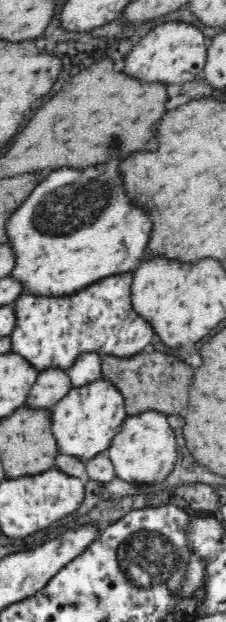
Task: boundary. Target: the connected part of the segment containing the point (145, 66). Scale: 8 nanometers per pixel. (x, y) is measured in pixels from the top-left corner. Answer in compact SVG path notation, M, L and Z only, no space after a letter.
M166 21L150 29L140 43L136 43L126 59L124 73L140 81L164 81L180 83L192 81L200 76L207 59L209 39L204 32L192 23L183 21Z

